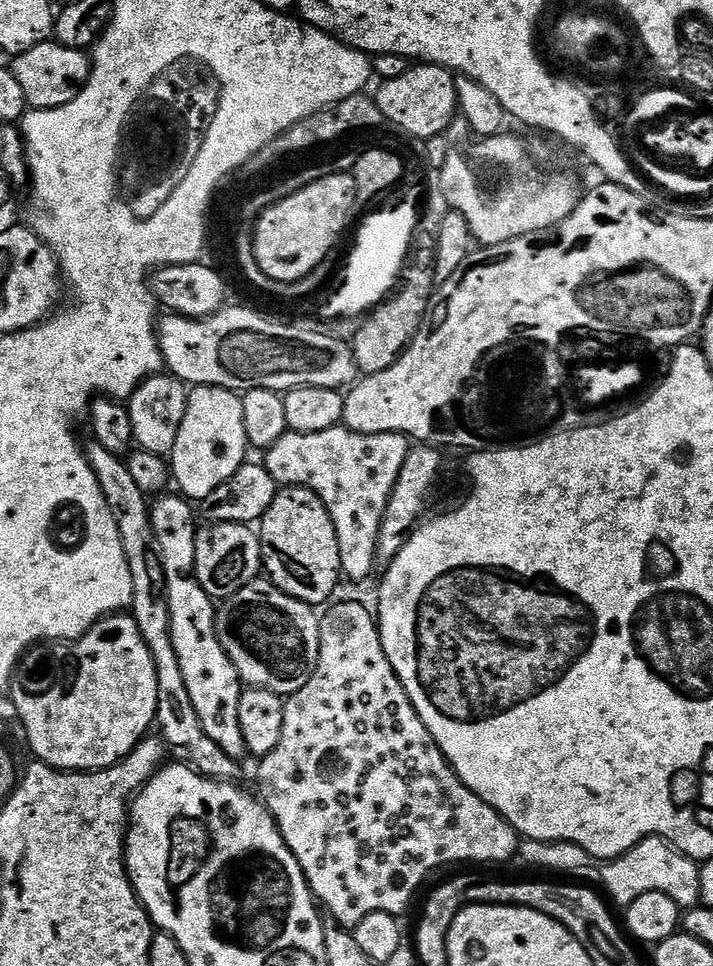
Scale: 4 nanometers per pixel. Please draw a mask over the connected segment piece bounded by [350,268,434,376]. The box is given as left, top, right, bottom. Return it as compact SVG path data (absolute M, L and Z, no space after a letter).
M416 268L410 272L399 281L399 291L389 295L384 303L377 304L363 321L365 324L357 330L356 337L350 340L356 367L364 376L373 376L394 366L394 362L411 344L421 324L424 323L424 316L428 313L428 303L432 300L434 291L434 276L429 269L427 272L424 268Z

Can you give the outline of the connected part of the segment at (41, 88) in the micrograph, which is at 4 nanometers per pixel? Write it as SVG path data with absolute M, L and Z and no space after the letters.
M52 38L11 57L10 67L26 94L29 109L66 106L84 89L92 73L92 61L85 49L62 46Z

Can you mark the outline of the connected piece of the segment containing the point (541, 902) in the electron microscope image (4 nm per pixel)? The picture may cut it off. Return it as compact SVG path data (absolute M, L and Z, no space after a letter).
M484 880L473 882L466 890L468 904L517 904L523 908L533 908L550 918L554 918L574 938L588 942L594 926L607 925L608 916L600 912L604 904L588 888L575 888L572 884L551 884L548 880Z

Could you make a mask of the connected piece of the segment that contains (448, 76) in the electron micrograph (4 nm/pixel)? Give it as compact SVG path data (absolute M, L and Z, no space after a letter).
M417 63L398 78L390 78L374 92L376 105L382 110L385 121L425 142L431 136L447 133L452 120L458 115L456 106L456 76L437 64Z

